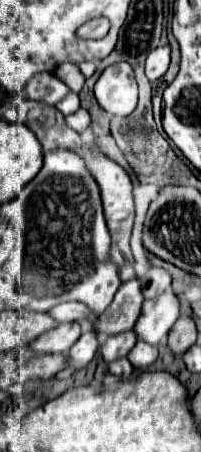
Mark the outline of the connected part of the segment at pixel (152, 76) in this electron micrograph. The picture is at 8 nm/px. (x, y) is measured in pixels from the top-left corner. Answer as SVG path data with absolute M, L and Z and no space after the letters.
M159 46L155 48L149 56L147 56L147 62L145 62L145 74L151 82L155 82L157 78L161 78L167 68L169 68L169 60L171 60L171 46Z

